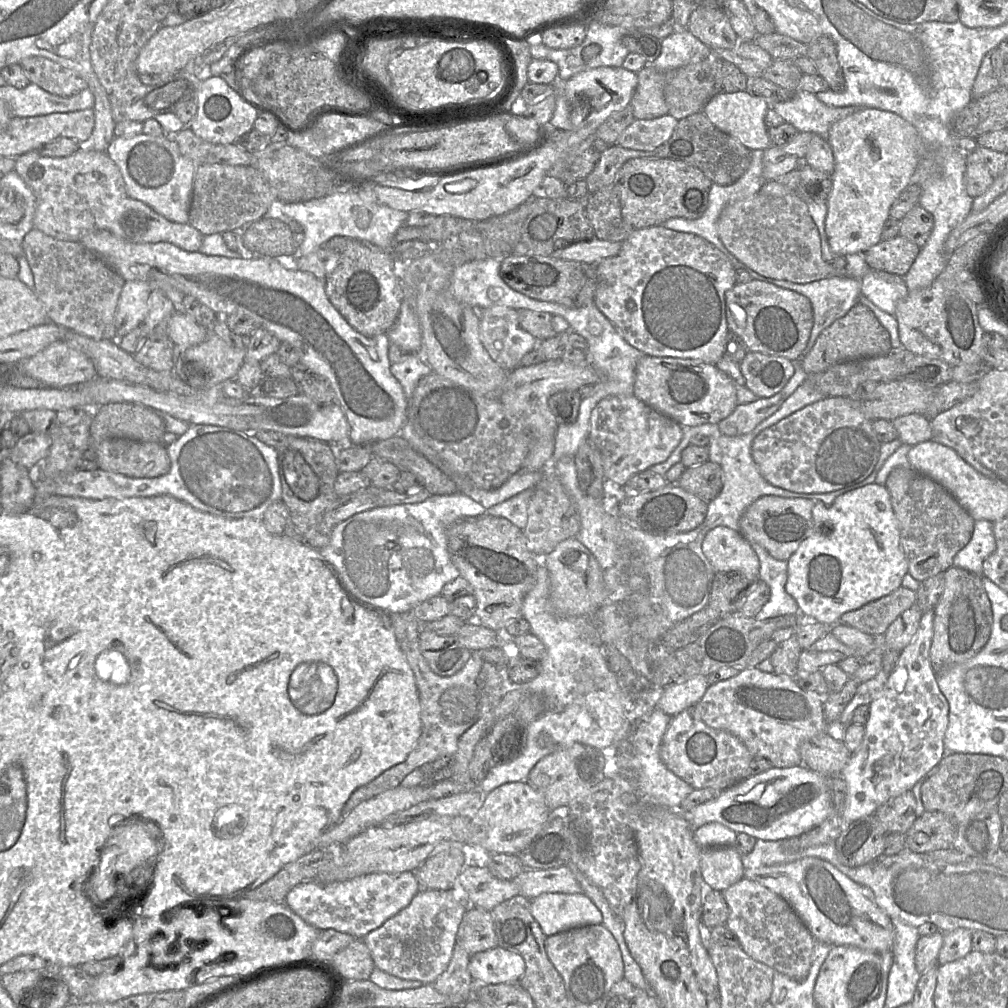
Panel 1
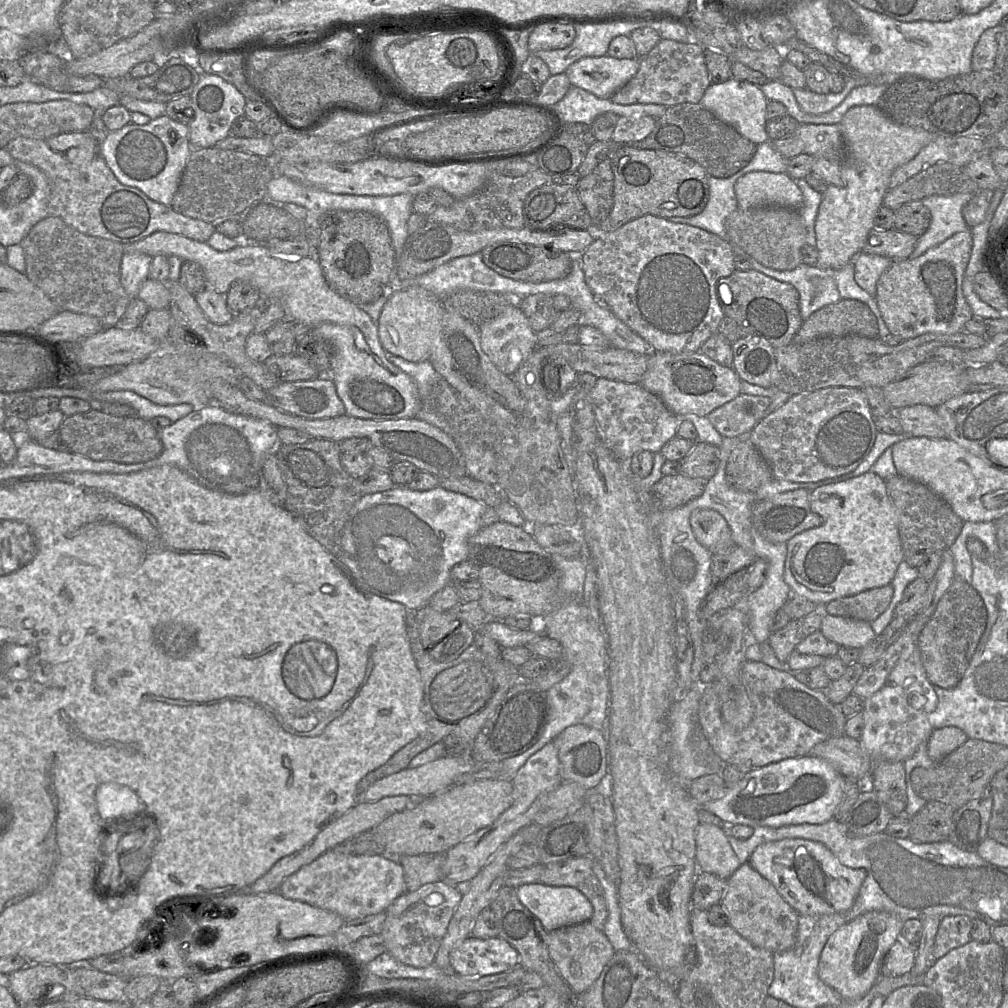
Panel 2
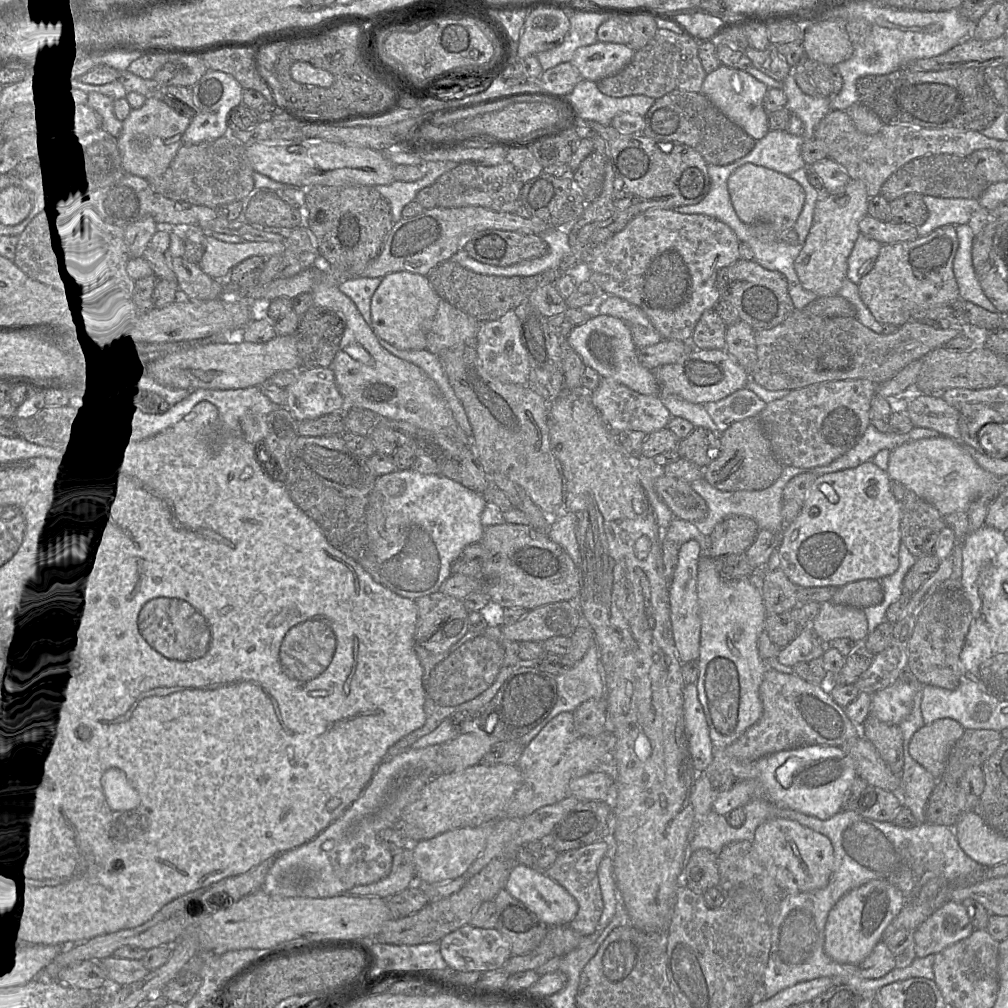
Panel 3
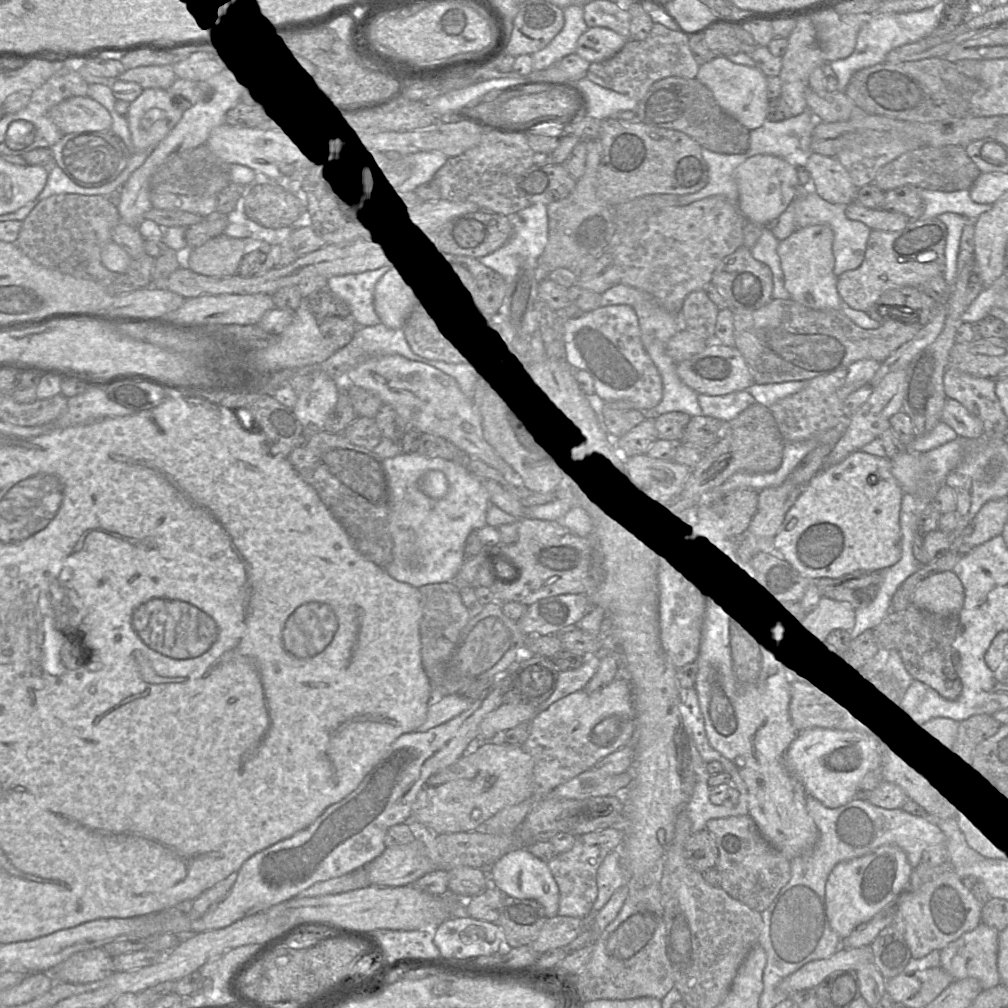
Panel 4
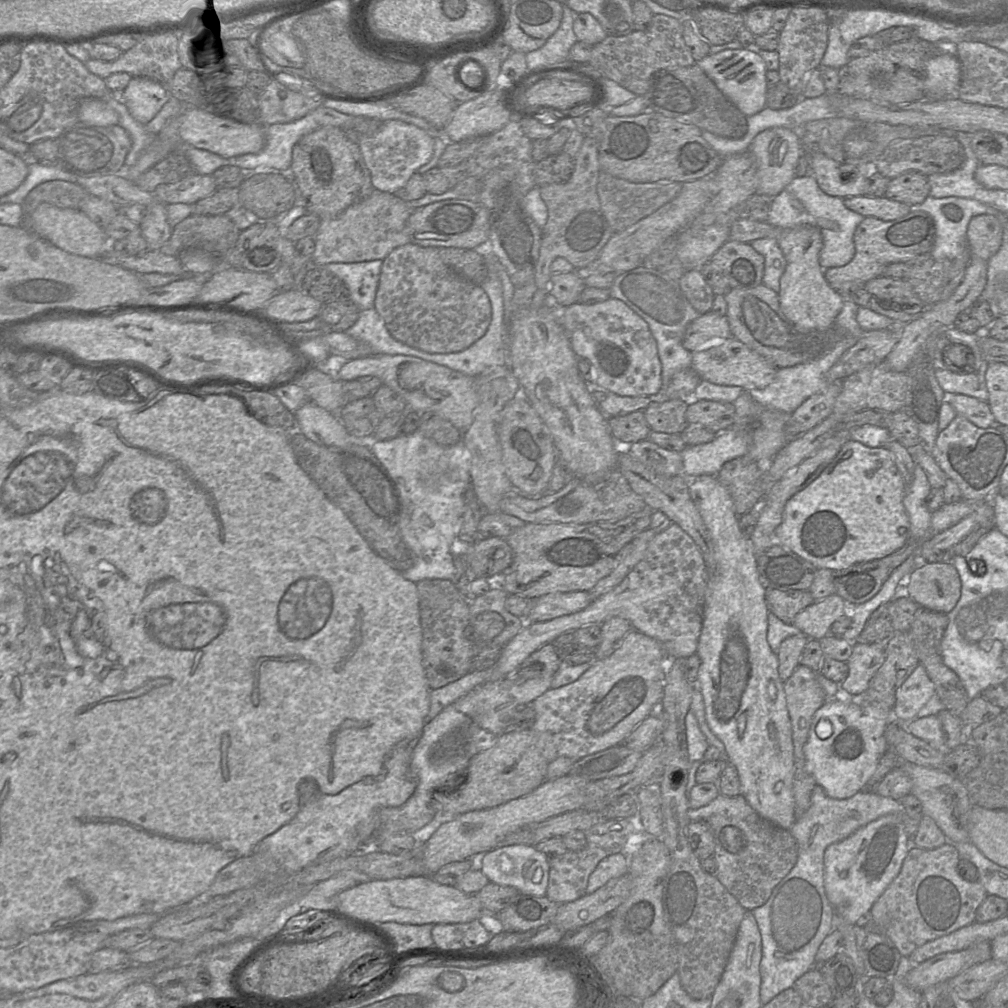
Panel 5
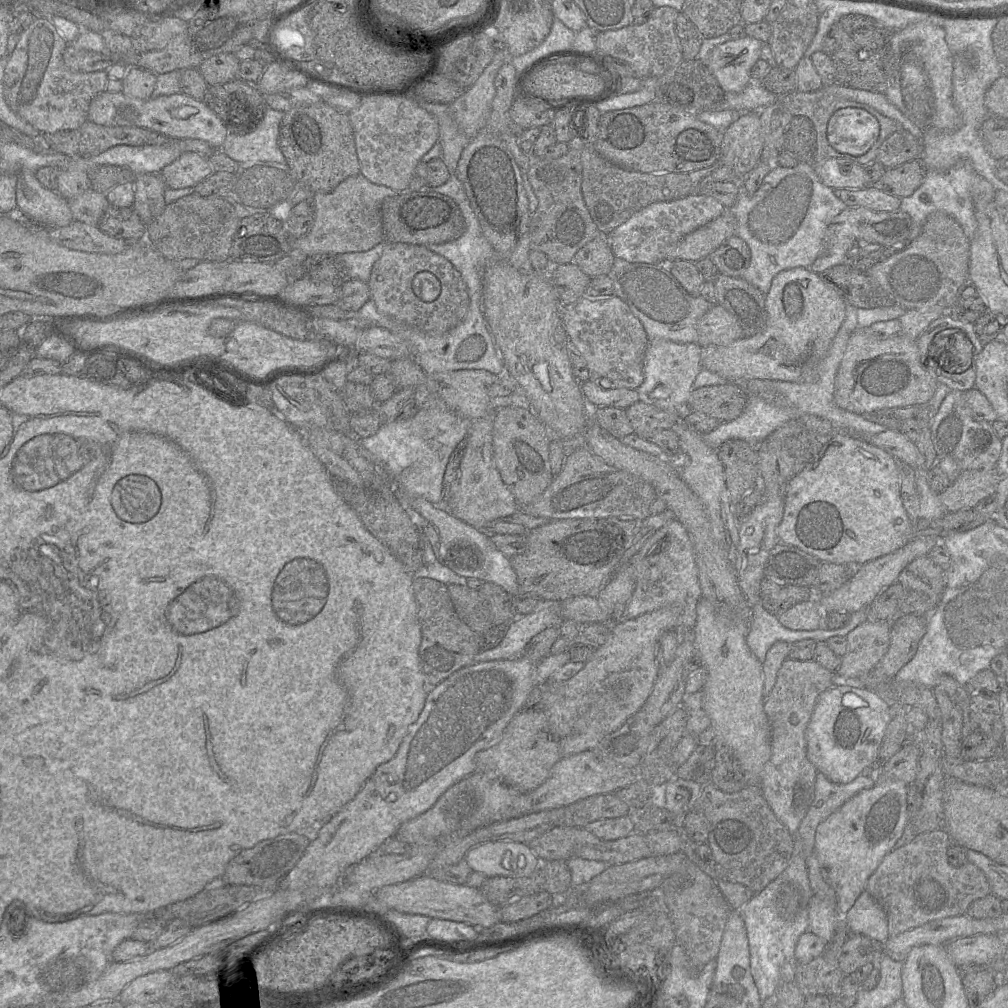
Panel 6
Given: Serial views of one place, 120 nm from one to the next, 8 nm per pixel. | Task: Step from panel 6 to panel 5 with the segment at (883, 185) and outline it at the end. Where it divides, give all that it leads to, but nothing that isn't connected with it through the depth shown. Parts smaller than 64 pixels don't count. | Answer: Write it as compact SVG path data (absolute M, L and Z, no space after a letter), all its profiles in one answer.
M911 171L889 179L884 196L910 207L922 203L929 195L927 177L919 172Z

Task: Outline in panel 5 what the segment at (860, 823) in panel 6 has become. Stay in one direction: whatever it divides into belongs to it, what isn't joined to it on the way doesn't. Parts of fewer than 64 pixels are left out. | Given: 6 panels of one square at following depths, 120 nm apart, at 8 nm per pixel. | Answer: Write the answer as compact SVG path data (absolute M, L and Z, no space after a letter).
M882 816L848 838L829 845L824 852L824 886L829 903L840 919L856 924L869 915L875 901L899 874L909 851L909 837L902 818Z

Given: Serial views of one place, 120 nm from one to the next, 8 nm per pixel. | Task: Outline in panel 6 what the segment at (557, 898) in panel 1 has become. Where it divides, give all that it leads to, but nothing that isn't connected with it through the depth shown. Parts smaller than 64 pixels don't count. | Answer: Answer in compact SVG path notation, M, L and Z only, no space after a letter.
M513 841L481 843L468 850L464 859L473 871L487 878L529 876L540 862L529 844Z

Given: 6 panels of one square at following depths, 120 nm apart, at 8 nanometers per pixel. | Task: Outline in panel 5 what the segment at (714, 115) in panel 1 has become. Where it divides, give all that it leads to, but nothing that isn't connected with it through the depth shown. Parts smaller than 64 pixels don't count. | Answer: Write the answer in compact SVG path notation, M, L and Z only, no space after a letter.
M740 47L709 54L698 61L698 66L714 82L717 88L746 116L752 116L766 107L767 68L758 50Z

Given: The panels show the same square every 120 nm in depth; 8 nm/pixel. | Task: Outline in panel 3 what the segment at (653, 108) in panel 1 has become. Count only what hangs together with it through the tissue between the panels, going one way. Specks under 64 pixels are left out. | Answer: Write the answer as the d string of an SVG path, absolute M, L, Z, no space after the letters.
M658 28L654 37L640 50L634 52L628 65L615 75L605 77L596 82L599 91L610 97L645 95L658 99L673 91L701 92L706 72L698 56L699 42L691 35L677 34L673 31Z

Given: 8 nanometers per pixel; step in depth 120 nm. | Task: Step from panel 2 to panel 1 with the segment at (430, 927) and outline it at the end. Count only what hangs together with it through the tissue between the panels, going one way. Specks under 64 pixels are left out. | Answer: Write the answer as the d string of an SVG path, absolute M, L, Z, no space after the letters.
M421 889L406 908L362 940L380 970L405 980L434 983L451 960L465 912L464 905L454 898L451 890Z

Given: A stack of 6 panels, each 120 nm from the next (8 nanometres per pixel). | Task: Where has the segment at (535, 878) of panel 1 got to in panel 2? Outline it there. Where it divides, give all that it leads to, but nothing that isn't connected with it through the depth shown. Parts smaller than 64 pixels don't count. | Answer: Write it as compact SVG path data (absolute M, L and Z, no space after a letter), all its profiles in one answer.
M585 855L547 864L539 882L549 886L569 886L580 891L593 907L588 922L603 930L607 907L603 888L593 871L593 862L590 855Z

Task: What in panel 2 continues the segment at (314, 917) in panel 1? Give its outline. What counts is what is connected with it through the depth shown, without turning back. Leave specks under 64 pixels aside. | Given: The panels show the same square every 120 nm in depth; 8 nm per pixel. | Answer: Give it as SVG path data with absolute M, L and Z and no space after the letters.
M329 850L287 877L278 891L285 898L333 912L345 921L378 914L406 892L404 871L392 856L351 855Z

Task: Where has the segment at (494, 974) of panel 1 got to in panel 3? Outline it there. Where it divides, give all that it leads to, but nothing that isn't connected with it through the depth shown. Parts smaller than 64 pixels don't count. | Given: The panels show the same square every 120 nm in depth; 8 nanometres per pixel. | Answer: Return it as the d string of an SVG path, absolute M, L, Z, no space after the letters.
M466 924L440 941L440 951L448 967L460 972L486 972L502 968L512 956L509 941L496 929L483 929Z

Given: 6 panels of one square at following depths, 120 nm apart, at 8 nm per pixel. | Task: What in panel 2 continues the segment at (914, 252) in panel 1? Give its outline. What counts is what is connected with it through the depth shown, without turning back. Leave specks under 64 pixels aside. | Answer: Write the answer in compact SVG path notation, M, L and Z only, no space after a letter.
M874 227L862 249L867 254L881 255L892 261L910 258L915 249L917 237L897 229L881 230Z

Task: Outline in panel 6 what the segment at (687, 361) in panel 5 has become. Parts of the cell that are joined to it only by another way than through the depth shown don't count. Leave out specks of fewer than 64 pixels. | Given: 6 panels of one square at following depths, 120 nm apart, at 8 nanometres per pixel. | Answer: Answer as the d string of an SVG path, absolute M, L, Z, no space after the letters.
M617 259L610 275L614 281L614 295L627 304L639 319L650 340L669 340L679 343L697 343L697 326L701 318L713 306L702 295L689 293L671 272L671 262L630 263Z

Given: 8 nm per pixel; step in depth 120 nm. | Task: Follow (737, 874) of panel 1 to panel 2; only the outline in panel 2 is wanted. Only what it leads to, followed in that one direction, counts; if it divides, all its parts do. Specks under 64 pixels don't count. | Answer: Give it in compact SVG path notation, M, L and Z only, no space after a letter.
M700 822L696 829L698 870L728 880L742 865L732 849L727 832L715 824Z

